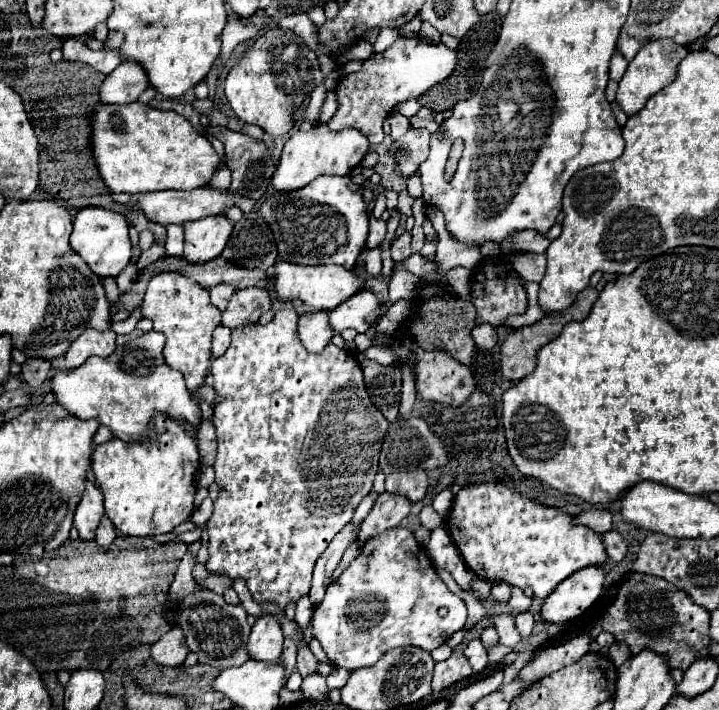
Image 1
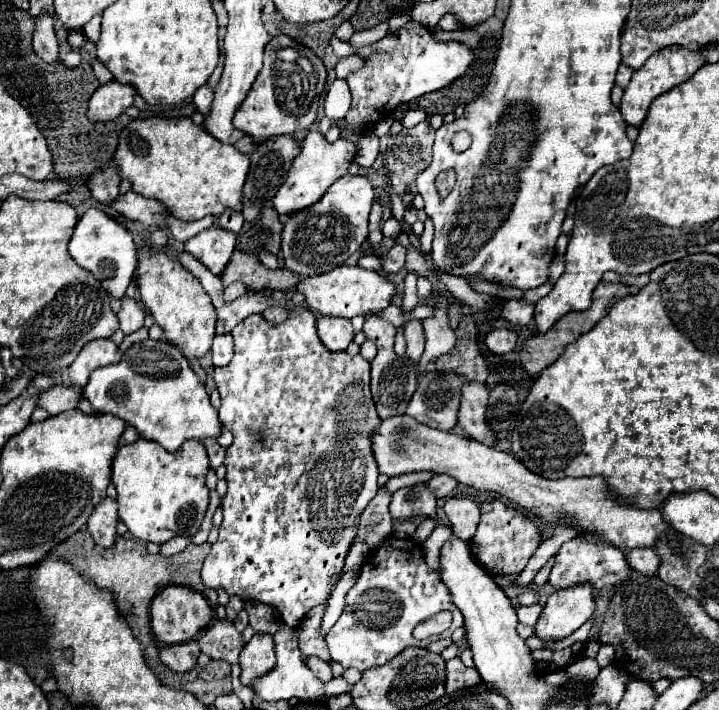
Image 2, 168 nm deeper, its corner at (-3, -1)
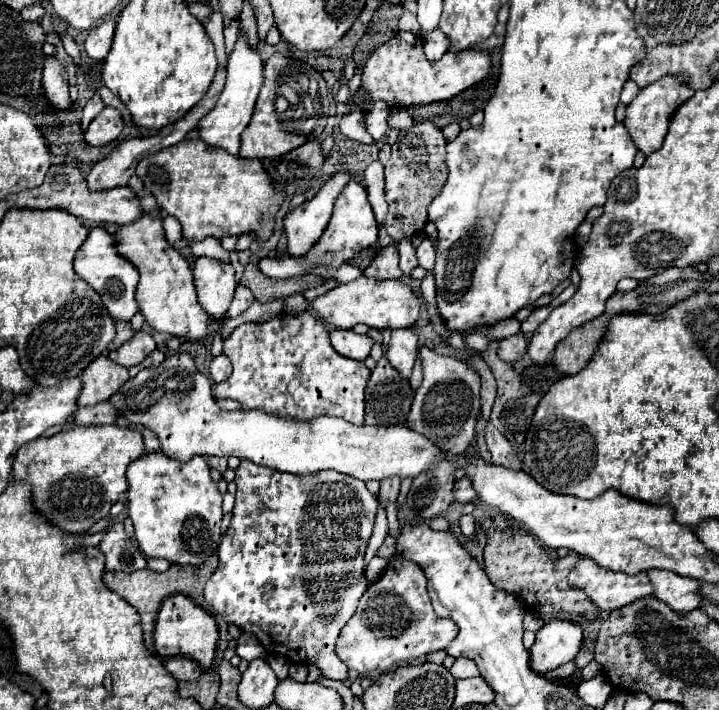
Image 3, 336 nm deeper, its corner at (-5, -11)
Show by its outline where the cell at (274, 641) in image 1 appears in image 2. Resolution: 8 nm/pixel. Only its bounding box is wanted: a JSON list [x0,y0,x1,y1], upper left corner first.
[239,634,275,686]

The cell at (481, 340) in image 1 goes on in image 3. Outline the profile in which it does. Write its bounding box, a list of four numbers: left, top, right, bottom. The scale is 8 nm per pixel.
[497,334,527,362]

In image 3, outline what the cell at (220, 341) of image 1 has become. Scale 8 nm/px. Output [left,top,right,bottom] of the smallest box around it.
[209,354,231,382]

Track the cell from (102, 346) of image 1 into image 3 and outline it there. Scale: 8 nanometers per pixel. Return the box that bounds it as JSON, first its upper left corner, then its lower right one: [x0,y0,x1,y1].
[77,356,129,406]

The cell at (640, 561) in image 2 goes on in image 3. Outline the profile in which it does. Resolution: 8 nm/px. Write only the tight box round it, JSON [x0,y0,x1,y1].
[647,570,699,612]

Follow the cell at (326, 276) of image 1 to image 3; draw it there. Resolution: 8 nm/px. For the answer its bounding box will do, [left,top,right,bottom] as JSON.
[311,276,419,328]

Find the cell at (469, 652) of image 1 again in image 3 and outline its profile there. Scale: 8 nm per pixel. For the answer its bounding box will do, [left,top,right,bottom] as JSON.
[449,658,479,678]

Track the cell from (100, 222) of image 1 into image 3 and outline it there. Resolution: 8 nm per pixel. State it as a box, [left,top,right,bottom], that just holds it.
[75,226,139,320]

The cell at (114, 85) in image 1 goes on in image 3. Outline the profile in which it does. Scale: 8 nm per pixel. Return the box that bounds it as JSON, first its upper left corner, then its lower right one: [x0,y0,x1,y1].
[85,108,123,146]

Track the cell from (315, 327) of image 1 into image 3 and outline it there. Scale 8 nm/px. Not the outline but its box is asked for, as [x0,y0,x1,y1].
[329,330,373,360]

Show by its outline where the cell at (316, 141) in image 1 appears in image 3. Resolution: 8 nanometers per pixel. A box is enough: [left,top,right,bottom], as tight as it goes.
[283,162,351,256]

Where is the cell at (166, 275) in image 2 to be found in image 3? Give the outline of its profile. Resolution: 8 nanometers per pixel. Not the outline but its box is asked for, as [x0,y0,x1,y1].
[115,214,211,342]

